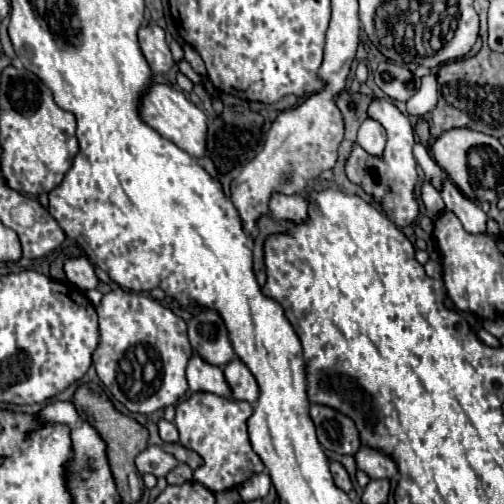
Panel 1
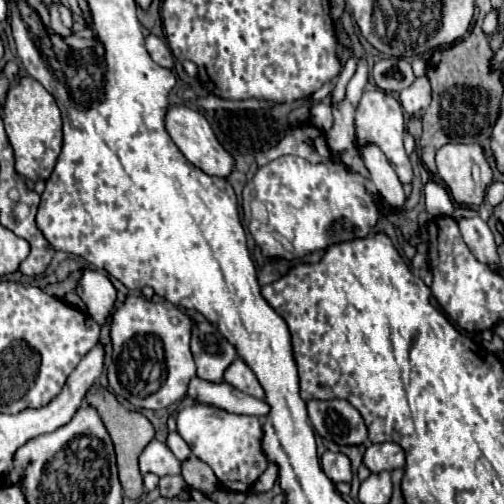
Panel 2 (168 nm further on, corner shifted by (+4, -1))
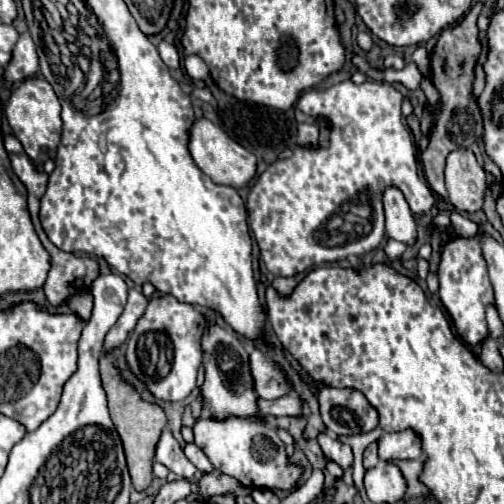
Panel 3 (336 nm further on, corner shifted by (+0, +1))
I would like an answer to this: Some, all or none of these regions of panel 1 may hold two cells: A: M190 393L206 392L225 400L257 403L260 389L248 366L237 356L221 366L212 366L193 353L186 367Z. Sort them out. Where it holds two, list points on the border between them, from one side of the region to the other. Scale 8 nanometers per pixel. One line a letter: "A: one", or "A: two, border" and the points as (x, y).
A: two, border (223, 367), (223, 376), (233, 398)

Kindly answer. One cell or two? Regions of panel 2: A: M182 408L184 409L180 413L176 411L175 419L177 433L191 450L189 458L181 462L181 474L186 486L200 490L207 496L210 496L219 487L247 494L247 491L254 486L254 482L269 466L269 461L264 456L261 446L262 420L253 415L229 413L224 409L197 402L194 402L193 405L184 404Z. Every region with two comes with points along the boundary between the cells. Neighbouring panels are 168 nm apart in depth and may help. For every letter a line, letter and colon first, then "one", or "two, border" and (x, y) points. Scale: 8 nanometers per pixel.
A: two, border (191, 454), (193, 453), (210, 467), (219, 486)

